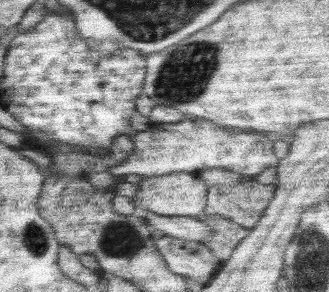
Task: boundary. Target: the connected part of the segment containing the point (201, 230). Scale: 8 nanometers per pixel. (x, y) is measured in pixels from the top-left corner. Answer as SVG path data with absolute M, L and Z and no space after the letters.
M146 211L146 215L141 219L155 230L162 231L164 236L168 235L186 241L198 241L205 244L207 237L212 234L210 227L191 216L172 217Z

